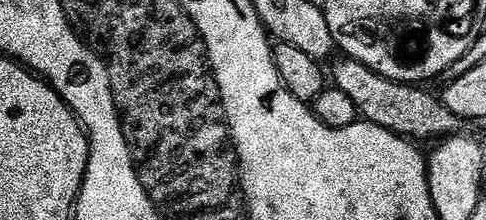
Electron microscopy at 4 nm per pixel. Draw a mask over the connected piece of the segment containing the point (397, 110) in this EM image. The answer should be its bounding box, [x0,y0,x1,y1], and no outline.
[332,58,464,142]

